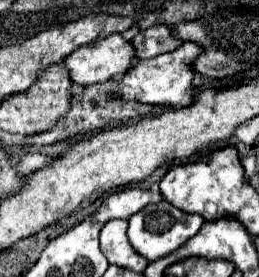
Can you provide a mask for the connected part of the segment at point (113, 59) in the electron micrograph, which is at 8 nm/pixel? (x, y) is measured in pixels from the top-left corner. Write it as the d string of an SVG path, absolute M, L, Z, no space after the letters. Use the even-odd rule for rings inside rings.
M112 34L92 42L92 46L80 46L66 56L64 66L70 70L74 84L96 84L120 78L132 66L134 48L120 34Z

